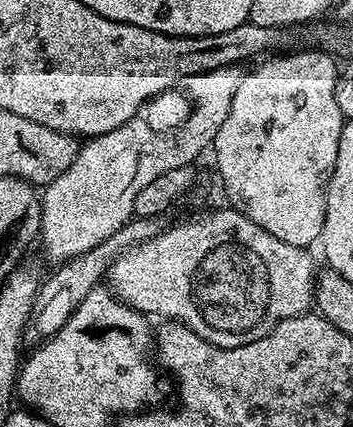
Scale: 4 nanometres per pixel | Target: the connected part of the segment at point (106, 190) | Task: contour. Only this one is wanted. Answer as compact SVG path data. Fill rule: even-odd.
M224 66L207 73L197 73L187 76L181 83L181 88L192 104L192 115L173 132L161 132L147 124L143 116L132 118L119 128L103 133L98 137L88 139L79 149L71 167L63 175L57 176L52 184L44 187L41 200L41 232L39 244L43 246L46 256L53 264L60 264L83 252L89 252L102 243L108 236L129 222L134 215L134 200L139 196L140 189L151 184L157 176L172 169L190 166L204 151L210 149L223 121L230 114L231 101L239 88L243 72L237 66Z

